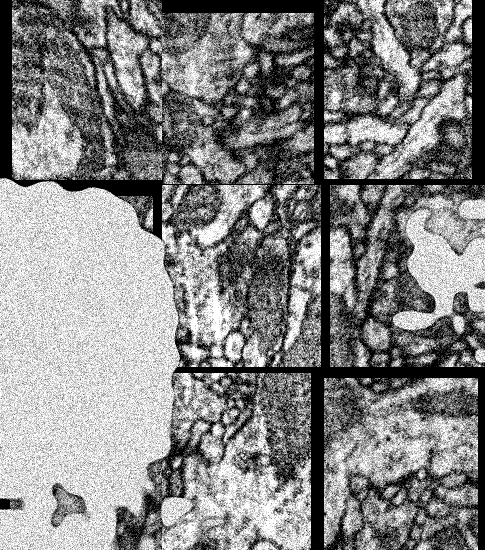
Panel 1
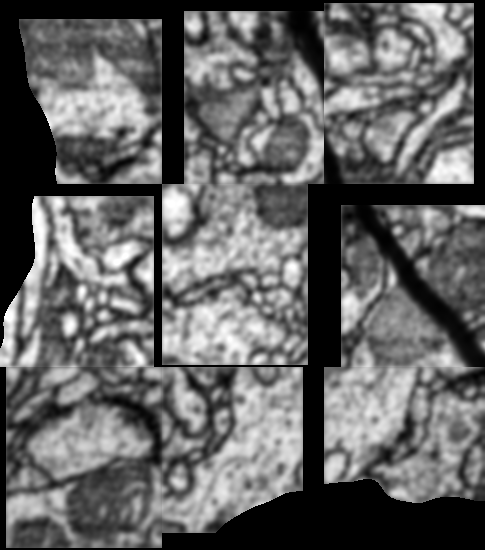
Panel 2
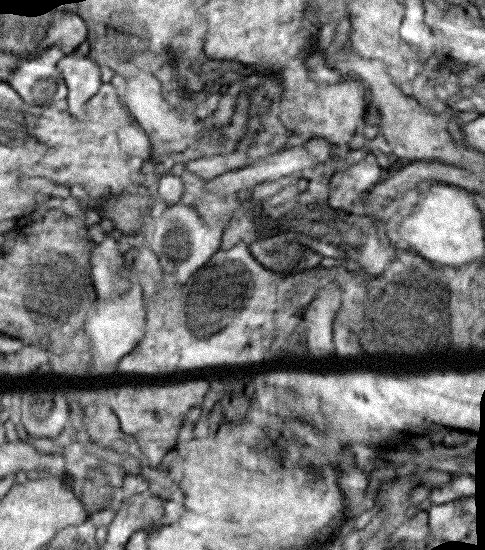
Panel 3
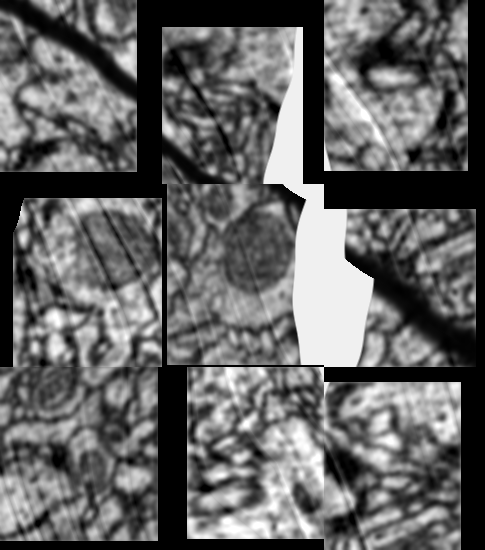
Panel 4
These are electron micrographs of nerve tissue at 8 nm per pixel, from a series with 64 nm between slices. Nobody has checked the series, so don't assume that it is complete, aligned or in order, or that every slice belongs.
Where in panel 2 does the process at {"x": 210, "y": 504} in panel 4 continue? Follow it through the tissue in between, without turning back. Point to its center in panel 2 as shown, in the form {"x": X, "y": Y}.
{"x": 221, "y": 419}

